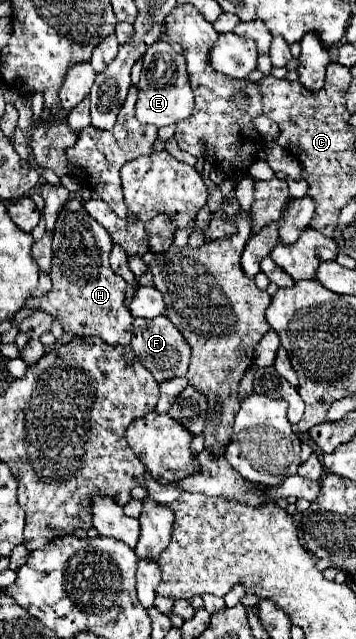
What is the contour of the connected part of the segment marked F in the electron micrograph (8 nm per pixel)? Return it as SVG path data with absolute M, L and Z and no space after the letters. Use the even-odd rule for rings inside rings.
M158 316L154 320L134 318L130 348L134 350L136 358L144 364L144 368L150 370L159 383L162 380L176 378L176 376L184 376L188 372L188 362L190 362L192 350L188 346L188 342L182 338L180 330L166 316Z

